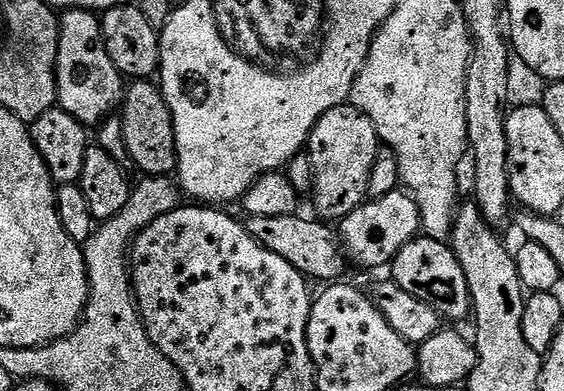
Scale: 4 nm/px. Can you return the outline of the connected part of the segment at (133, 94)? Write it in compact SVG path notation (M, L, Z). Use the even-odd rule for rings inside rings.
M148 79L133 80L127 86L119 119L124 128L126 151L131 164L136 164L149 178L167 178L176 167L176 144L172 112L160 91L159 84Z

